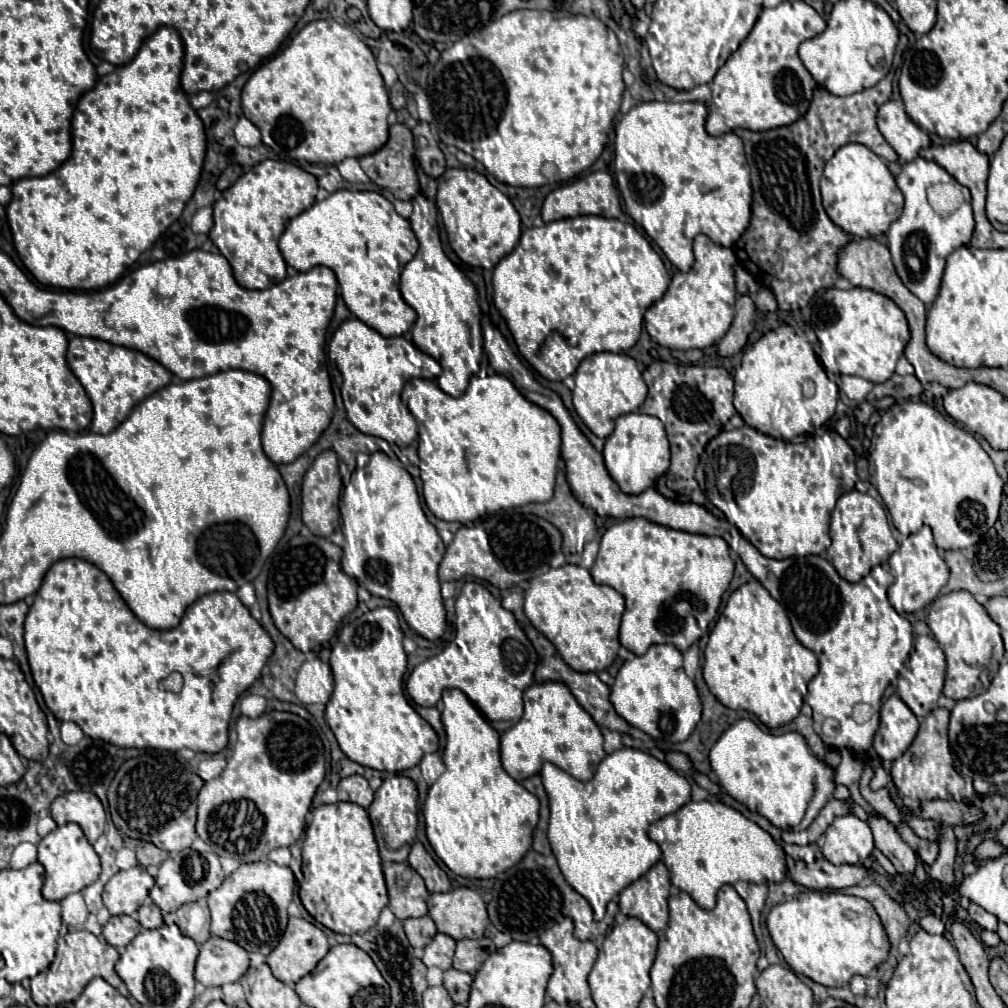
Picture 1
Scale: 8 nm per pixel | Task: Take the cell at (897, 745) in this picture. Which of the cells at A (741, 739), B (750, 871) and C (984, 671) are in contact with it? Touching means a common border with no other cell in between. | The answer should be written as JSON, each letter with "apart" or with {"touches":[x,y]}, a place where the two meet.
{"A":"apart","B":"apart","C":"apart"}

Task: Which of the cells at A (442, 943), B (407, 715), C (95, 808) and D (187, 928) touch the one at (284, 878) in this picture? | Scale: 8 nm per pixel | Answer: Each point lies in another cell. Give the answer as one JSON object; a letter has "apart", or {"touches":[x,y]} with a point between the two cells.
{"A":"apart","B":"apart","C":"apart","D":{"touches":[209,914]}}

